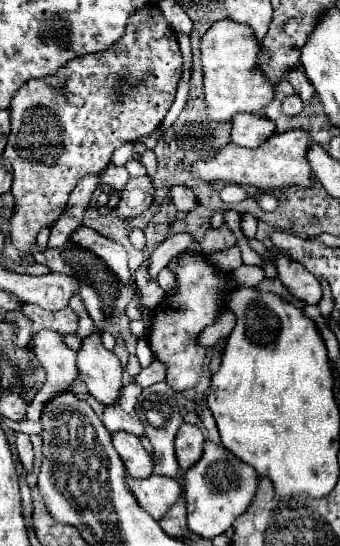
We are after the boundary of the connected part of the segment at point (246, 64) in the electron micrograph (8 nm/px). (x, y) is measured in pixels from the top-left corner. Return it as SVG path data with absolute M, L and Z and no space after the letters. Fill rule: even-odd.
M229 18L215 22L201 38L201 62L205 84L205 108L213 120L233 120L241 112L257 112L273 100L275 86L263 76L259 68L261 44L257 42L251 26L233 22Z

